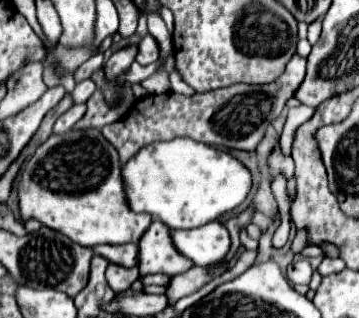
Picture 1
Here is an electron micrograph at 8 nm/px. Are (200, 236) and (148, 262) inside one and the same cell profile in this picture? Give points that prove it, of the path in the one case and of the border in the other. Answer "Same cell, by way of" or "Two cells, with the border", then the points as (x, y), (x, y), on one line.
Two cells, with the border (171, 230), (171, 237), (175, 247), (179, 250), (179, 253), (191, 259), (194, 266)

